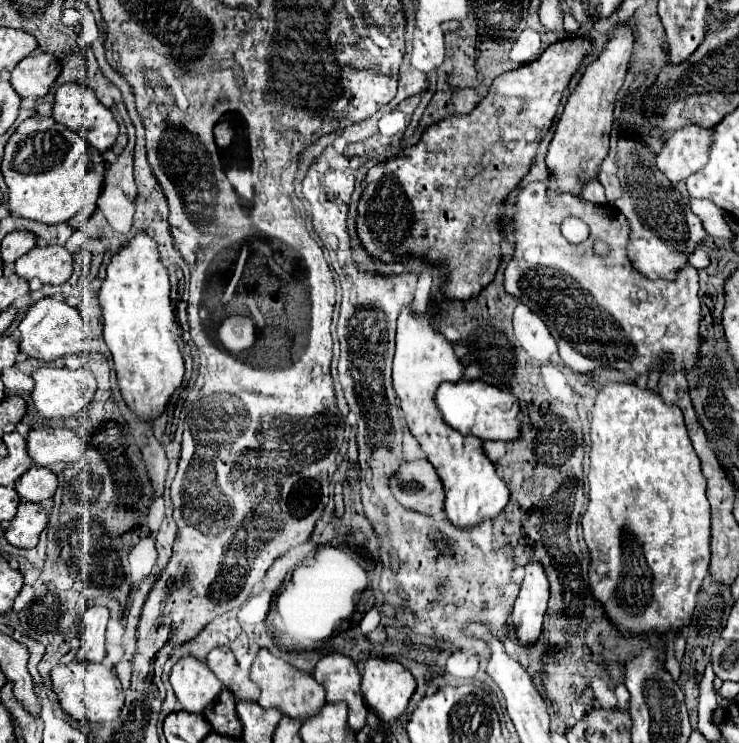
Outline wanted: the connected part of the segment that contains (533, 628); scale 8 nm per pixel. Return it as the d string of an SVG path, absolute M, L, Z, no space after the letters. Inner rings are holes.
M528 562L526 576L522 580L522 588L512 612L516 634L524 646L530 646L540 636L542 616L548 604L548 588L550 586L544 566L540 562Z

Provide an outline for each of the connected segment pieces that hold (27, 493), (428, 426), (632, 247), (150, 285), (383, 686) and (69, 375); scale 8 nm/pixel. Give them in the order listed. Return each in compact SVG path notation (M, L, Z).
M32 466L14 484L18 496L28 502L42 502L46 498L52 498L56 486L58 486L56 474L46 466Z
M430 304L424 314L414 312L410 306L402 308L398 316L398 334L396 334L396 356L392 382L400 398L400 406L406 414L406 424L422 450L426 452L428 462L436 468L442 478L446 492L446 514L452 524L460 528L476 526L484 518L496 518L502 508L508 504L510 492L504 480L496 474L494 464L484 452L484 442L474 436L464 436L454 432L438 412L434 404L434 392L442 382L458 382L464 378L464 366L454 354L452 342L434 326L434 316L438 306Z
M616 120L612 136L616 138L616 176L622 186L622 196L614 204L630 224L626 256L632 268L650 280L676 280L676 272L688 264L688 256L706 240L702 220L680 200L676 186L656 168L656 154L646 146L642 130L636 126L622 130L622 120Z
M140 232L136 238L132 238L118 254L112 256L108 268L106 268L106 280L98 292L102 316L104 316L104 340L108 350L112 352L116 376L118 376L118 388L126 402L126 406L138 416L138 420L152 422L160 418L160 414L166 410L166 398L174 394L174 390L184 380L184 360L180 354L178 344L172 340L172 302L170 302L170 280L166 268L158 260L158 246L156 242L146 234Z
M370 656L364 660L362 694L370 710L392 722L400 718L416 690L416 680L400 662Z
M44 366L44 368L38 368L32 374L32 378L36 380L36 386L32 390L34 406L46 418L64 418L64 416L78 414L92 400L94 392L96 392L96 378L90 372L90 368L86 368L86 366L82 366L78 370Z

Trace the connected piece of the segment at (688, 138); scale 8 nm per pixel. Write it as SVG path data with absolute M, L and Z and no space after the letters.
M684 126L676 130L658 154L658 168L676 184L706 166L712 144L712 128Z

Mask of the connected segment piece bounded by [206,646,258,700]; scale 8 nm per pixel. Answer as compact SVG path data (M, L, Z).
M228 646L214 648L206 656L206 664L218 676L218 680L224 684L224 688L234 692L234 696L244 698L244 700L258 700L258 684L254 684L250 680L248 672L244 672L238 666L238 662Z

